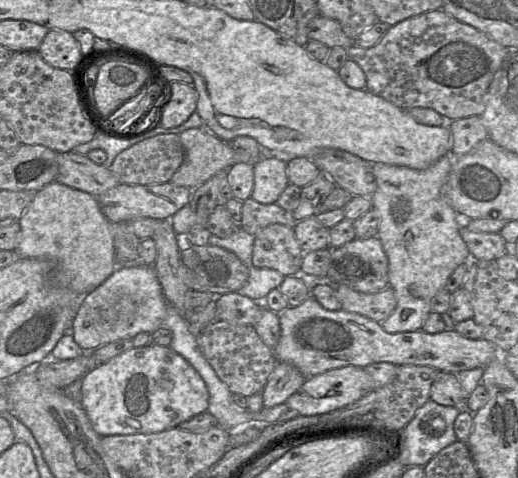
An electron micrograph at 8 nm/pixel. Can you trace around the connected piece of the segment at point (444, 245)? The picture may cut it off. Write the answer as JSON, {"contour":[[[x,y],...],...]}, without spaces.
{"contour":[[[444,155],[431,166],[416,170],[405,166],[372,163],[372,173],[376,180],[376,190],[371,195],[372,208],[379,213],[377,237],[388,257],[389,286],[394,290],[397,305],[393,313],[382,323],[388,333],[414,332],[422,330],[425,319],[431,310],[433,297],[446,288],[448,278],[460,264],[469,262],[471,255],[461,237],[463,219],[452,208],[444,196],[454,157]]]}

